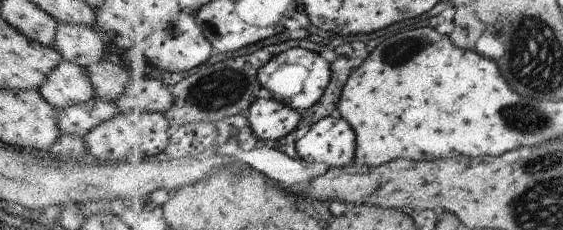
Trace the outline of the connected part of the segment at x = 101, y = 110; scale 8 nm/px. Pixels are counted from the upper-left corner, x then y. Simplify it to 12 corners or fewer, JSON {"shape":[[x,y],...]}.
{"shape":[[93,97],[61,109],[58,129],[83,138],[118,113]]}

